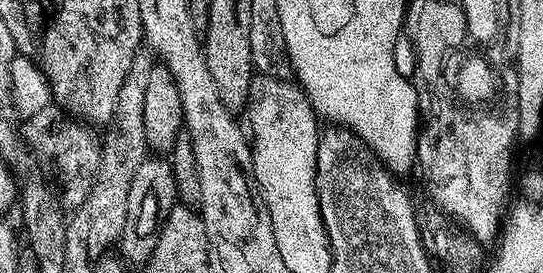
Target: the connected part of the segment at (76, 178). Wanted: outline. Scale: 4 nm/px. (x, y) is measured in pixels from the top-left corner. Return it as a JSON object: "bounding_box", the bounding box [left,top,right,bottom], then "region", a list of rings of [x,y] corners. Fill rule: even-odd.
{"bounding_box":[20,102,102,210],"region":[[[53,102],[44,106],[44,110],[28,117],[20,128],[20,136],[31,153],[39,158],[47,156],[54,163],[54,168],[58,171],[58,180],[62,183],[60,204],[66,210],[78,208],[84,202],[84,198],[88,198],[88,190],[92,190],[92,182],[100,170],[102,145],[99,137],[94,137],[89,130],[91,131],[81,119],[63,112]]]}

